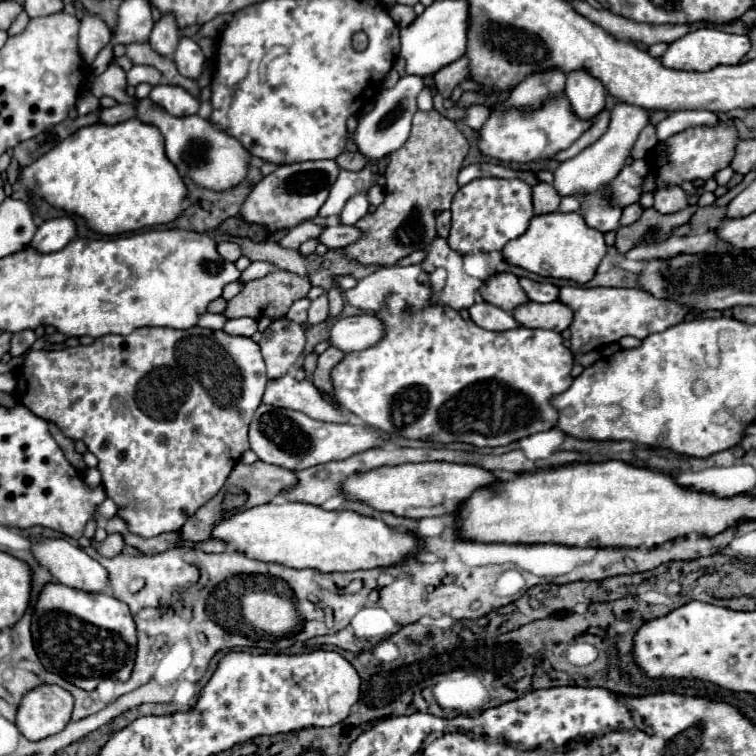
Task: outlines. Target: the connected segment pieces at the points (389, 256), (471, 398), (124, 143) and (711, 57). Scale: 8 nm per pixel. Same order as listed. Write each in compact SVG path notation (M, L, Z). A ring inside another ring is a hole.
M435 108L429 112L417 112L413 116L413 128L409 140L389 154L385 170L385 202L377 206L373 214L365 214L357 228L365 232L361 240L347 246L347 256L361 264L397 264L399 258L409 252L423 250L433 236L437 236L436 215L449 210L459 190L457 174L463 158L469 152L469 144L457 130L455 122L441 116Z
M387 296L383 310L375 316L385 326L383 338L367 350L345 354L331 370L333 398L341 408L357 414L367 426L411 440L431 440L439 444L465 442L477 448L495 448L551 430L557 424L557 410L549 400L571 386L571 368L575 362L559 332L525 326L489 332L471 320L463 320L459 312L449 306L433 304L423 310L407 312L407 300L403 296ZM405 318L411 322L405 324Z
M131 118L119 124L97 122L85 126L73 136L65 138L61 144L57 144L57 148L41 156L37 164L25 168L19 178L31 192L43 196L51 206L71 214L79 214L81 218L85 218L89 228L107 236L137 232L147 226L167 224L175 220L177 212L181 212L181 202L187 192L177 168L173 168L173 164L169 164L169 158L165 156L159 128L141 122L139 118Z
M699 28L695 32L685 34L683 38L669 44L669 50L665 52L665 58L661 58L661 64L673 70L697 70L707 72L719 64L739 64L741 58L751 50L749 36L729 34L719 28Z

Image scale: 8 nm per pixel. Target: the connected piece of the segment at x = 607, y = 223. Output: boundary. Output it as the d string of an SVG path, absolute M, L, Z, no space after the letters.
M603 188L593 194L587 194L587 210L585 210L585 222L591 228L597 228L599 232L611 232L619 228L619 218L623 208L611 202L611 194Z

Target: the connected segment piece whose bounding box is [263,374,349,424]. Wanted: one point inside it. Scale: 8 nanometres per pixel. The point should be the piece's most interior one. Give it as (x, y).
(285, 392)

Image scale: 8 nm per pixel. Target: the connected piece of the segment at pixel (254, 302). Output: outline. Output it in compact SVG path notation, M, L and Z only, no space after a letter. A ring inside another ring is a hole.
M277 270L277 272L271 272L265 278L247 282L245 288L233 300L229 300L229 306L223 314L227 318L243 318L243 316L261 318L261 316L269 316L269 318L277 320L277 318L283 318L287 314L289 306L295 300L305 298L309 290L311 290L311 282L309 282L307 276L299 276L299 274L293 274L293 272L287 272L287 270Z

